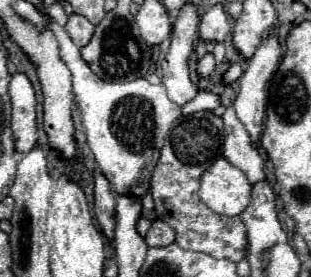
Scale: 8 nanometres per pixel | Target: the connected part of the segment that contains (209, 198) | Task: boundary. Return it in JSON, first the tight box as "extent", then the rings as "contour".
{"extent":[199,156,251,216],"contour":[[[219,156],[201,176],[199,198],[217,214],[237,216],[251,200],[251,184],[239,168]]]}

